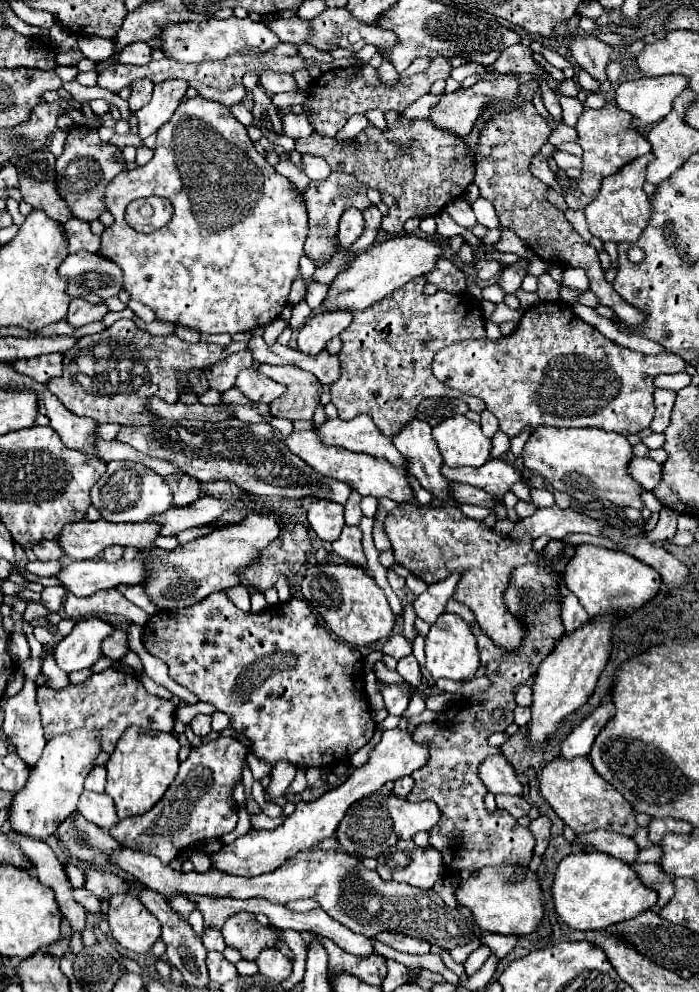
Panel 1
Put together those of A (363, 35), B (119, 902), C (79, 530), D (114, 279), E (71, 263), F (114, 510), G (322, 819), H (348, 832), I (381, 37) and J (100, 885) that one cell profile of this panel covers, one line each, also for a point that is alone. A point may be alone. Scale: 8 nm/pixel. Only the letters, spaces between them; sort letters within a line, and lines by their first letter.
A I
B
C
D E
F
G
H
J

